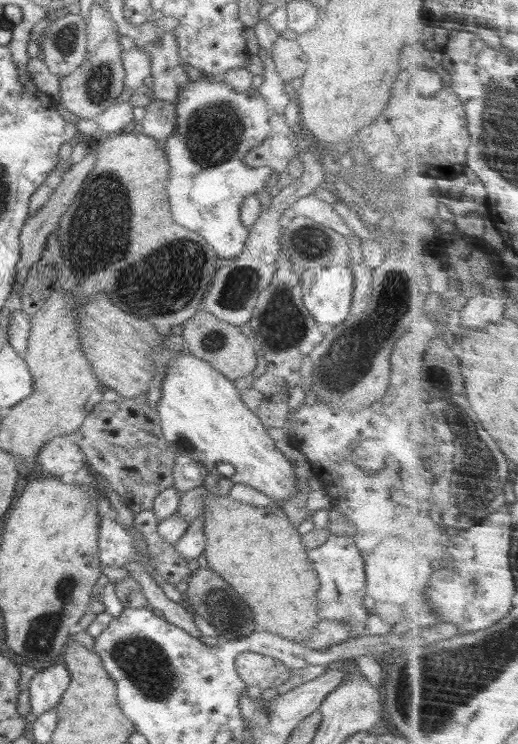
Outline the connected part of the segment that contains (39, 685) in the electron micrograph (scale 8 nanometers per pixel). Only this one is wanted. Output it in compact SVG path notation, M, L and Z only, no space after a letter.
M60 664L48 665L37 671L29 684L30 706L35 716L40 716L60 703L70 682L69 670Z

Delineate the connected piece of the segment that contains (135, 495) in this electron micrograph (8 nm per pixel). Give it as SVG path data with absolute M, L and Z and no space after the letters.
M112 388L103 391L102 400L87 410L87 415L81 426L73 435L78 440L80 451L86 456L86 463L92 475L101 475L110 483L112 490L120 496L133 513L151 510L154 500L168 488L174 486L175 450L168 445L162 435L158 413L148 402L147 394L142 393L137 398L121 397Z

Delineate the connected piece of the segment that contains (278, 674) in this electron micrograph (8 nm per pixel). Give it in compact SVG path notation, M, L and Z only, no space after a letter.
M247 650L235 657L236 672L248 687L259 686L262 690L278 688L290 678L293 671L283 662L276 660L271 653Z

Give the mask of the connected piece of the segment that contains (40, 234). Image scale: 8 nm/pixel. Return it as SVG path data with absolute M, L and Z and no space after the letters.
M89 149L88 155L86 155L80 164L76 163L74 166L74 172L70 167L65 175L63 176L61 184L55 193L50 197L50 200L44 204L44 206L32 216L28 216L25 221L24 227L21 229L19 234L20 241L20 260L16 264L16 276L15 282L13 283L13 292L17 295L22 294L23 285L28 275L32 273L34 267L38 266L38 262L41 259L42 251L47 241L47 236L50 233L56 232L60 226L60 217L66 212L68 205L72 202L72 199L76 196L76 193L79 191L80 182L88 176L88 170L92 170L95 165L95 149Z

